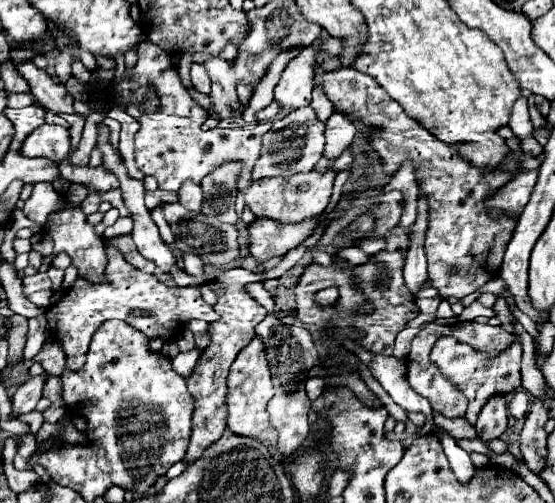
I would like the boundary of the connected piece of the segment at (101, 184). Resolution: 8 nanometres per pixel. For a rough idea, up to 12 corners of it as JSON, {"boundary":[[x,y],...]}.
{"boundary":[[57,163],[59,175],[97,193],[119,189],[117,177],[103,167]]}

